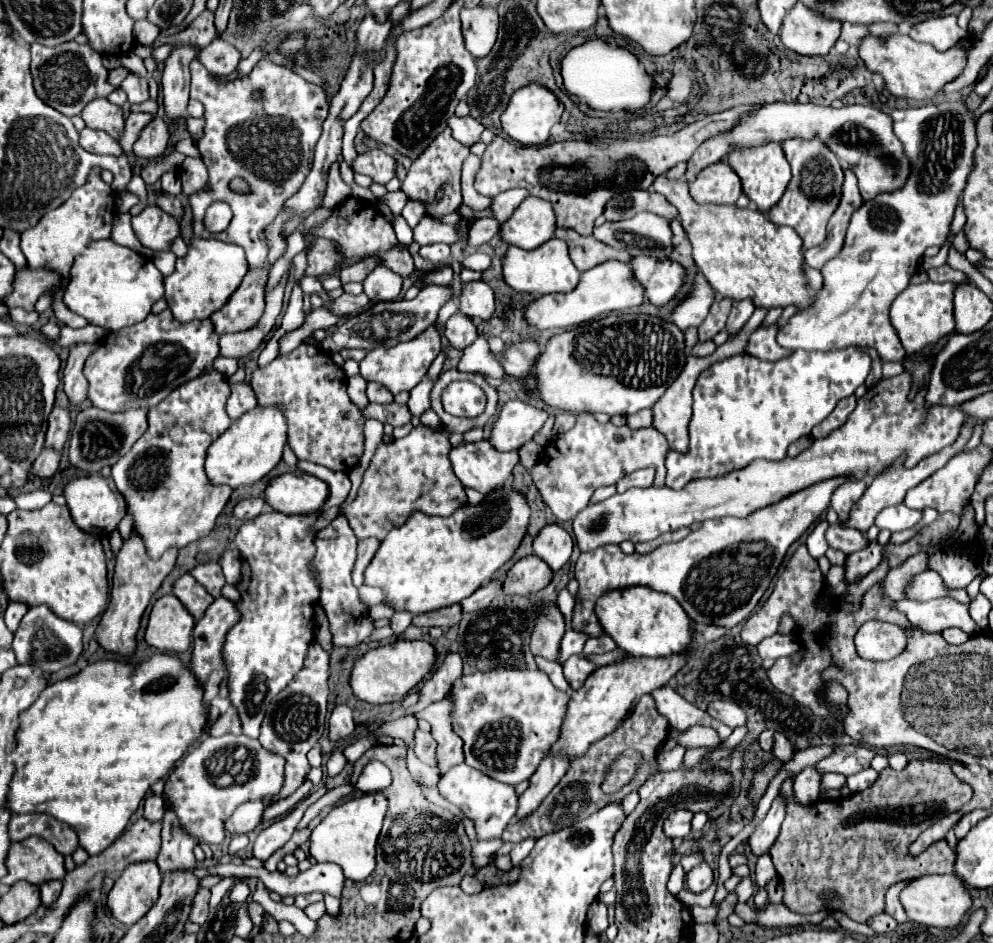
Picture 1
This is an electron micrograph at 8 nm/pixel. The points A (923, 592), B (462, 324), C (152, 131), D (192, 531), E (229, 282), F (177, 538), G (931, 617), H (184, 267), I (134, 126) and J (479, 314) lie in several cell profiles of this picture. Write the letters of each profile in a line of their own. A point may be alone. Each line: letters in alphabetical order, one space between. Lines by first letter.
A
B
C
D F
E H
G
I
J

